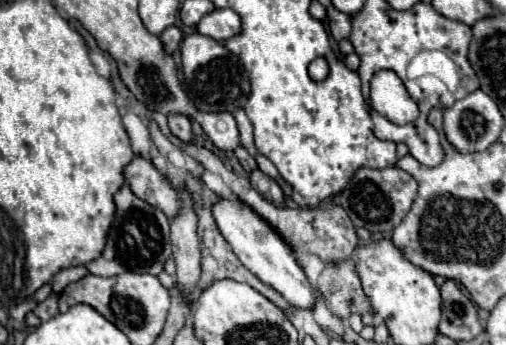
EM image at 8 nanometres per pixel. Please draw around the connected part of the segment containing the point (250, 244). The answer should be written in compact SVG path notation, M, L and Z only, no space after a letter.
M218 198L218 202L214 202L212 216L218 224L220 234L226 238L226 242L230 242L234 254L250 272L254 272L264 284L278 290L292 306L314 308L314 304L320 298L320 292L310 284L310 280L306 278L304 270L298 266L296 258L290 254L284 240L270 228L266 220L262 220L250 206L238 204L228 198Z

